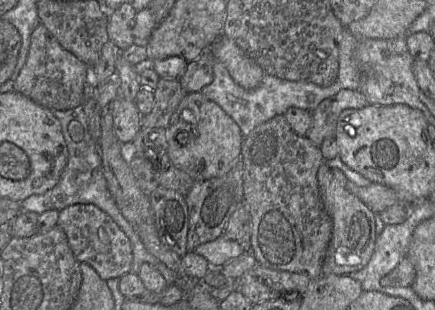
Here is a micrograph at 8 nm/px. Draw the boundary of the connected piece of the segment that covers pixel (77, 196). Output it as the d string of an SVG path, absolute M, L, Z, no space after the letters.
M80 105L68 110L52 111L61 122L62 132L68 149L67 164L56 186L43 194L31 195L21 201L21 210L36 212L40 215L45 211L53 209L61 211L63 208L74 204L94 204L109 214L130 239L133 253L131 272L138 274L143 263L149 263L157 268L158 264L162 262L148 252L141 238L133 229L131 223L124 217L108 189L99 145L90 134L88 116L83 106Z

